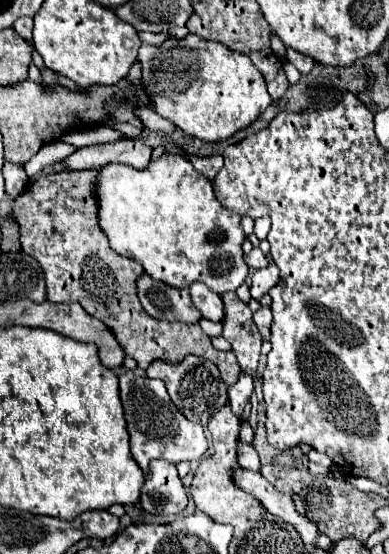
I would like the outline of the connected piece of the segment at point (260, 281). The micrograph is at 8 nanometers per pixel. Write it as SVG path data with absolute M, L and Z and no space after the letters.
M272 263L264 269L258 269L254 271L252 275L252 285L250 285L250 291L252 291L252 297L254 299L260 299L262 295L266 295L276 283L278 283L280 275L278 275L278 267Z

